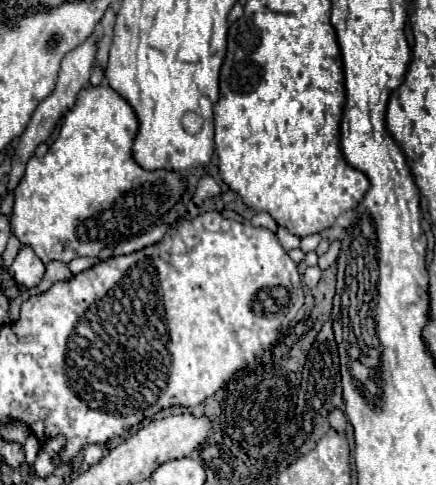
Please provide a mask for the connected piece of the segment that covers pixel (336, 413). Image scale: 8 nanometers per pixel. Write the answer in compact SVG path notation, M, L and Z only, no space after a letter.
M332 410L328 420L330 420L330 428L334 428L336 432L344 432L346 430L346 416L344 416L342 410Z

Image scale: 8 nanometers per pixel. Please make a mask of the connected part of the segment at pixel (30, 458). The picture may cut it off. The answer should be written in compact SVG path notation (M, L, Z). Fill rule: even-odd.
M30 434L24 444L24 450L26 450L26 462L28 462L28 466L32 466L32 462L36 460L36 454L40 452L40 440L34 434Z

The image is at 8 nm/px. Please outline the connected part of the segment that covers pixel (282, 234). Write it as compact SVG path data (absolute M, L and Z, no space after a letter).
M278 226L276 236L278 236L278 240L280 240L280 244L282 244L284 250L292 250L292 248L298 248L298 246L300 246L300 238L294 236L294 234L290 234L290 232L288 232L286 228L282 228L282 226Z

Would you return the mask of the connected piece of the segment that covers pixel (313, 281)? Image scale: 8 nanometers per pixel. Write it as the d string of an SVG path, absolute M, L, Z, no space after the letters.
M308 266L306 272L304 272L304 276L302 276L302 282L308 288L314 288L318 284L318 280L320 280L320 274L322 274L322 270L318 266Z

